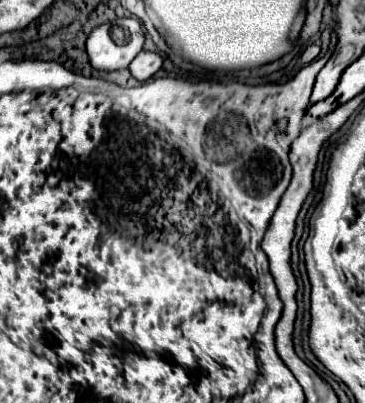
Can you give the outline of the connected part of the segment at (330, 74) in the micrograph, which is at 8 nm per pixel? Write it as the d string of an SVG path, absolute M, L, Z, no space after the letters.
M329 59L329 61L325 63L325 67L319 71L317 81L315 81L315 87L313 87L313 95L311 95L311 101L313 101L313 103L319 103L319 101L327 99L327 97L335 91L337 83L339 83L339 79L341 79L341 73L345 71L347 65L349 65L349 63L337 65L335 59Z

